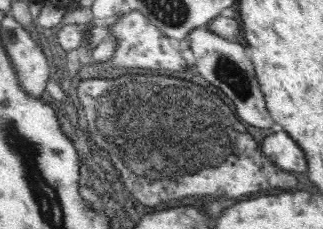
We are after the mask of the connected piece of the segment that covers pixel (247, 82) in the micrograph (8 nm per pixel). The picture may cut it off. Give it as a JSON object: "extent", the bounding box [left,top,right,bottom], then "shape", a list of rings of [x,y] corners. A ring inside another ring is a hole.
{"extent":[187,28,273,128],"shape":[[[208,28],[194,29],[187,37],[189,46],[194,56],[197,58],[198,71],[208,83],[219,88],[225,96],[235,106],[235,112],[239,114],[239,118],[243,120],[243,124],[251,124],[255,128],[271,128],[273,120],[267,111],[266,102],[264,100],[261,86],[258,84],[256,74],[253,72],[253,64],[249,64],[249,56],[245,52],[245,48],[237,42],[231,42],[225,37],[217,36],[216,33],[209,32]]]}

